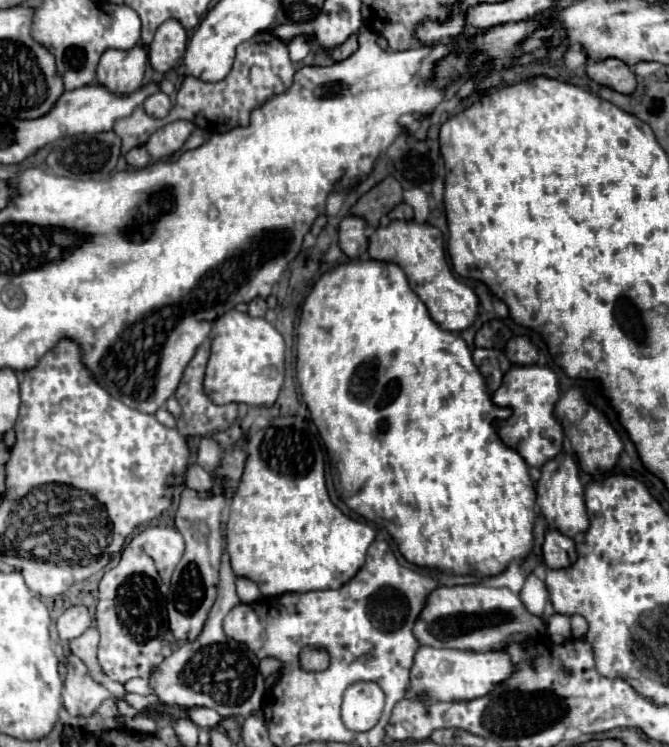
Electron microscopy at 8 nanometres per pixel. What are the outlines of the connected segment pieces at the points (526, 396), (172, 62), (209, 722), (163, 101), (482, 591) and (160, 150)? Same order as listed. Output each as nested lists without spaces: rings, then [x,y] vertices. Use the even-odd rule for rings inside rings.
[[[511,367],[503,377],[501,387],[493,393],[491,401],[495,407],[509,407],[511,415],[507,419],[495,421],[501,441],[517,451],[527,467],[541,469],[547,461],[555,459],[563,445],[563,429],[553,415],[553,405],[559,399],[557,377],[549,367]]]
[[[175,19],[165,21],[157,29],[155,39],[149,45],[151,69],[161,75],[171,71],[179,63],[179,59],[183,57],[185,45],[187,45],[187,33],[183,31],[183,27]]]
[[[189,707],[185,709],[185,713],[197,727],[203,727],[203,729],[211,729],[211,727],[217,727],[217,723],[221,723],[221,717],[217,715],[217,711],[207,707]]]
[[[157,91],[157,93],[149,95],[149,97],[143,101],[143,107],[145,107],[147,115],[151,115],[151,117],[155,117],[155,119],[163,119],[163,117],[169,113],[169,109],[171,109],[171,101],[169,101],[169,97],[167,97],[165,93]]]
[[[483,583],[437,587],[429,593],[419,613],[413,635],[419,645],[451,647],[469,651],[505,649],[509,643],[529,643],[545,635],[545,619],[529,613],[519,595],[507,587],[487,587]]]
[[[191,121],[169,123],[163,129],[155,131],[155,135],[151,135],[151,139],[145,143],[145,149],[149,151],[149,155],[153,159],[165,159],[185,145],[185,141],[193,133],[193,129],[195,129],[195,125]]]

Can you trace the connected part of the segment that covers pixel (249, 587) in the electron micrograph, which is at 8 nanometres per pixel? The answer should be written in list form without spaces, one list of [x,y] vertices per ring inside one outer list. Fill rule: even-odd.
[[[237,579],[237,595],[243,603],[253,603],[261,597],[259,589],[255,587],[255,583],[247,581],[247,579]]]

